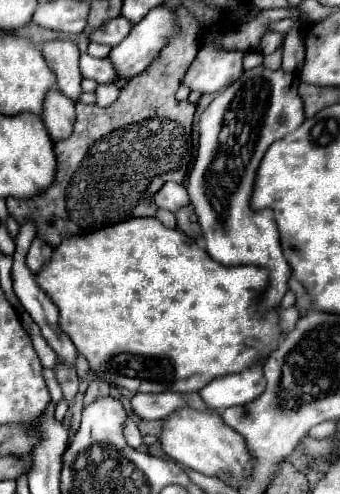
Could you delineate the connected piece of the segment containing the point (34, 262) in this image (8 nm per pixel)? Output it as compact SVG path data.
M36 237L36 239L32 241L32 247L30 247L28 257L26 257L26 263L28 263L30 271L32 271L32 273L38 273L40 267L46 263L46 259L48 259L50 255L52 255L52 247L46 245L40 237Z

